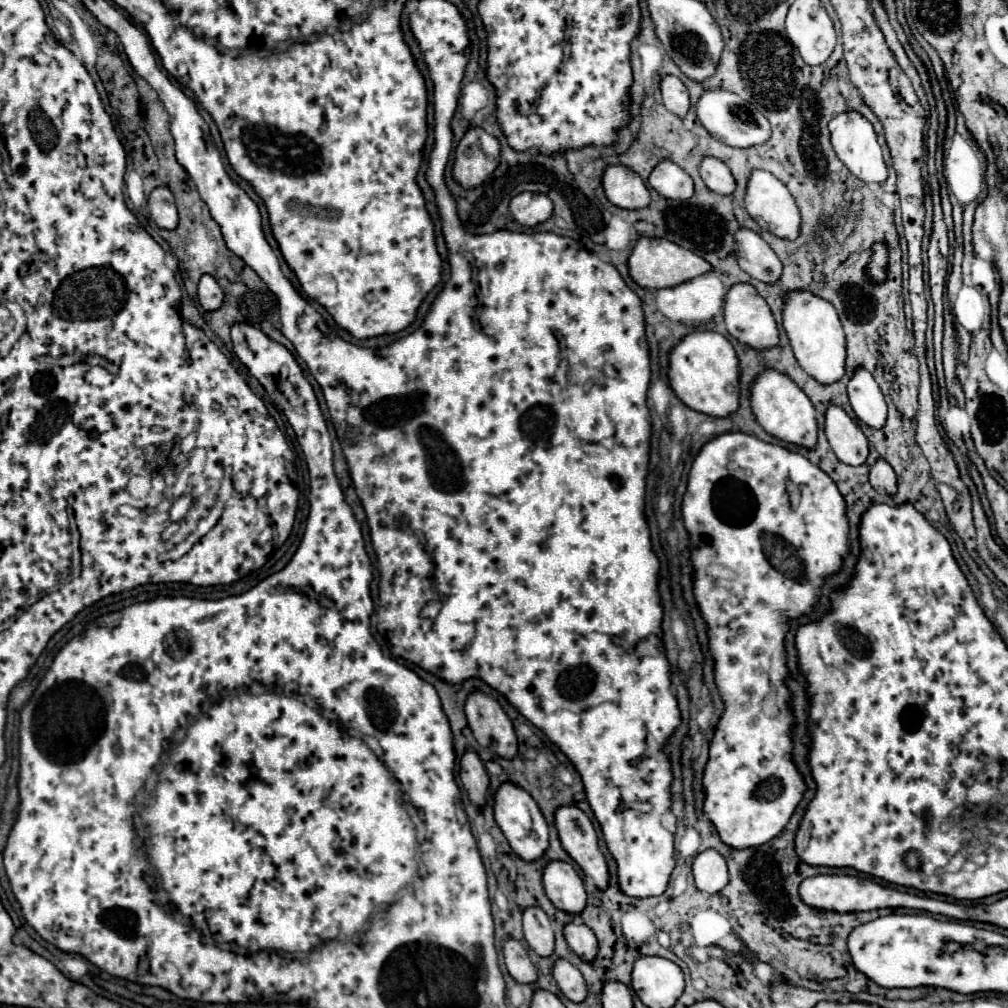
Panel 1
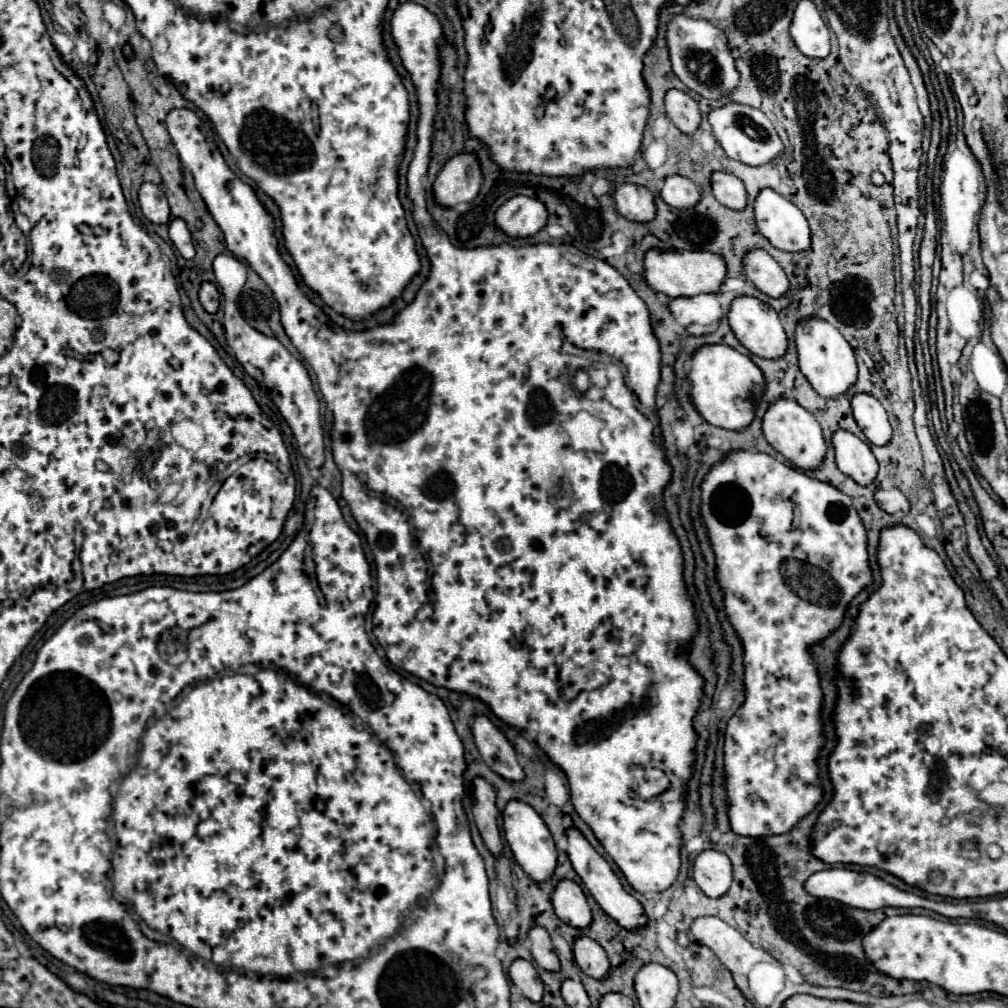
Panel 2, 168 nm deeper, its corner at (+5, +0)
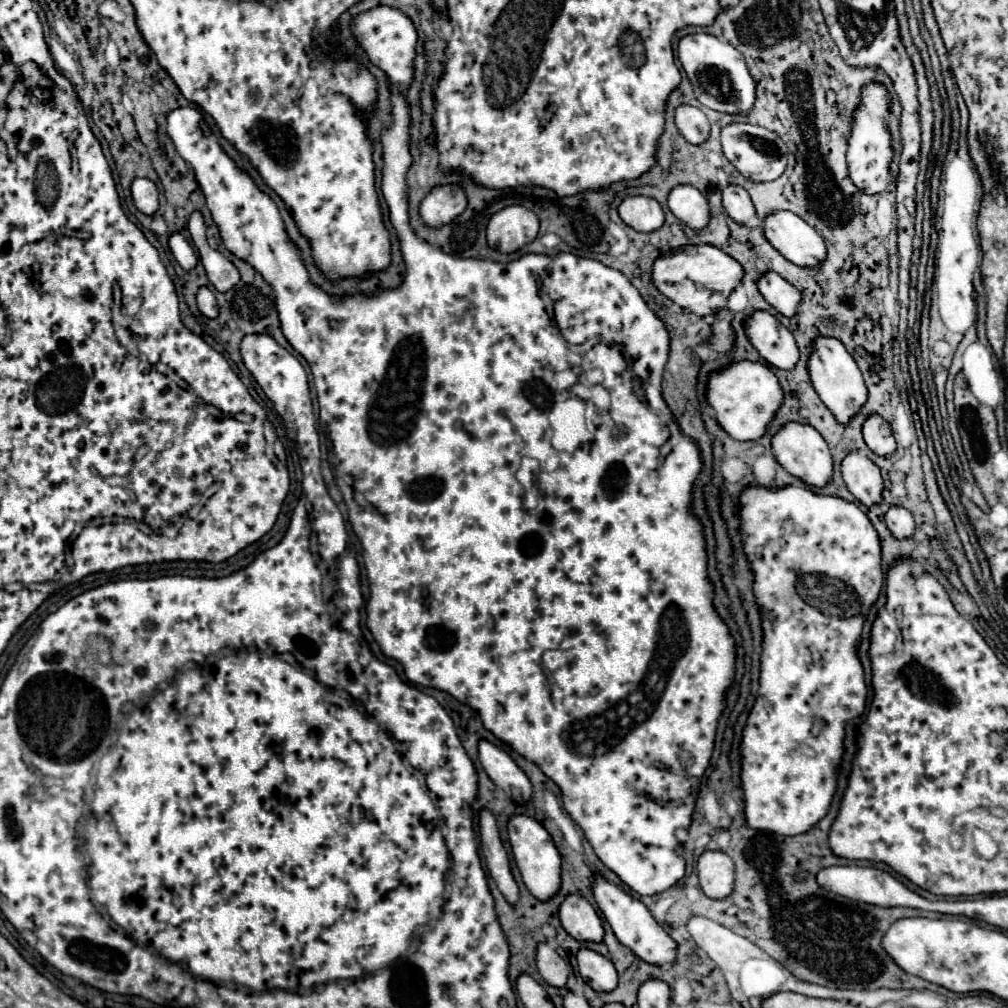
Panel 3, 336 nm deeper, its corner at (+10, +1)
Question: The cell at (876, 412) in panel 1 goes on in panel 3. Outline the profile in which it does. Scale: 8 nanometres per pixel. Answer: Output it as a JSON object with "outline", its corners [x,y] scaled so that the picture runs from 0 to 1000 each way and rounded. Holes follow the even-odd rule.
{"outline":[[[864,410],[858,420],[856,420],[856,434],[858,434],[858,439],[860,443],[870,449],[870,451],[884,451],[888,447],[888,436],[886,436],[886,430],[884,430],[884,424],[882,420],[870,412],[870,410]]]}

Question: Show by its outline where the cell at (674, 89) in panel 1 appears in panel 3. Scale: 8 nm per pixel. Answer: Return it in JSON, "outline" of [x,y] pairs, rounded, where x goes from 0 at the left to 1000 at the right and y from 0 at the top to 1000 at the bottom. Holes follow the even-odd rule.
{"outline":[[[674,104],[670,108],[670,124],[684,142],[697,142],[703,134],[703,120],[695,108],[688,104]]]}

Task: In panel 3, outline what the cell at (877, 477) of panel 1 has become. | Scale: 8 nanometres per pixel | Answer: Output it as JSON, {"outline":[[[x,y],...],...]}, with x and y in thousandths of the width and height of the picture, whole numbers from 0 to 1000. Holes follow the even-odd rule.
{"outline":[[[892,501],[882,503],[882,507],[878,509],[878,521],[890,535],[904,533],[908,527],[908,515],[906,515],[904,507],[900,507],[898,503],[892,503]]]}

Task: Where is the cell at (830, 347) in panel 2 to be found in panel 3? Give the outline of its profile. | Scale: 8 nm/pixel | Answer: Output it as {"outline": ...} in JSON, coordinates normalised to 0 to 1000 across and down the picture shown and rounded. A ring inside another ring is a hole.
{"outline":[[[811,334],[805,340],[805,352],[801,358],[801,368],[805,374],[805,380],[814,394],[814,398],[824,406],[824,410],[830,414],[832,420],[842,420],[842,416],[854,406],[854,402],[860,396],[860,386],[854,374],[854,368],[846,354],[840,350],[838,342],[830,338],[828,334]]]}

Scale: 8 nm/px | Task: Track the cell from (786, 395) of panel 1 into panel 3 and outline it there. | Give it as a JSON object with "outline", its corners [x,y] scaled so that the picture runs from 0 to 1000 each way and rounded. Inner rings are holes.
{"outline":[[[783,418],[779,420],[765,436],[765,445],[769,455],[773,457],[773,461],[783,467],[785,471],[797,475],[803,481],[809,483],[816,483],[820,481],[820,477],[824,475],[826,469],[826,457],[824,457],[824,449],[822,443],[818,441],[818,436],[814,434],[814,430],[811,430],[811,426],[807,426],[805,422],[799,420],[791,420],[791,418]]]}

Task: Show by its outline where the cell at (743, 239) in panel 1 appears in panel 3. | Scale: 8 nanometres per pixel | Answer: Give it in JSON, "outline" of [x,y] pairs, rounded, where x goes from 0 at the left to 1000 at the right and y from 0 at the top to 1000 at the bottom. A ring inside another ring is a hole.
{"outline":[[[761,269],[751,277],[753,291],[759,295],[759,299],[769,305],[775,313],[787,314],[791,311],[791,303],[795,299],[795,291],[783,283],[775,273]]]}

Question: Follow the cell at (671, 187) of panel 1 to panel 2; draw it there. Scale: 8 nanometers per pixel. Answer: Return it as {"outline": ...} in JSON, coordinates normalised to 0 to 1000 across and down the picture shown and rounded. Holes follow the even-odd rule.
{"outline":[[[663,175],[659,179],[659,187],[655,188],[655,194],[659,196],[661,202],[665,202],[667,206],[673,208],[681,208],[681,206],[688,206],[694,200],[694,188],[692,185],[679,177],[679,175]]]}

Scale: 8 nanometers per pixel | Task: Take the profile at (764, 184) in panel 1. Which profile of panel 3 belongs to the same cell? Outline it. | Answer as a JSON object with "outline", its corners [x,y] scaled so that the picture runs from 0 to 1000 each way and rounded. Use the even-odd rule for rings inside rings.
{"outline":[[[767,209],[757,219],[761,239],[785,261],[807,265],[818,257],[816,235],[785,209]]]}

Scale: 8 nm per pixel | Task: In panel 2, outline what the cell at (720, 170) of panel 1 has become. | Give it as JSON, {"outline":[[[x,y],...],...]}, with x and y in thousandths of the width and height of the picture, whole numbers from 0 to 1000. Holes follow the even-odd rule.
{"outline":[[[708,171],[706,173],[706,188],[714,202],[726,208],[736,208],[742,202],[742,192],[734,177],[722,171]]]}

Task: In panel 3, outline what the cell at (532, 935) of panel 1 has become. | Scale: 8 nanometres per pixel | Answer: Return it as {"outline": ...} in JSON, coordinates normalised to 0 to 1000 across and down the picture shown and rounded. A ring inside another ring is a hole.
{"outline":[[[535,936],[533,938],[533,961],[539,969],[541,975],[549,977],[549,979],[559,979],[563,975],[563,967],[564,967],[564,959],[563,955],[551,945],[549,939],[545,939],[543,936]]]}

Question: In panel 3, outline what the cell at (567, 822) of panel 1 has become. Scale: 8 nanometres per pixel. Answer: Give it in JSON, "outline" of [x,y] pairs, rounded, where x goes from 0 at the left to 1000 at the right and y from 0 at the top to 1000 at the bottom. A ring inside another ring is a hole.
{"outline":[[[594,866],[586,868],[586,876],[588,876],[588,890],[590,890],[596,906],[600,908],[602,916],[606,918],[610,930],[620,939],[624,939],[632,949],[636,949],[638,953],[648,955],[648,957],[660,957],[660,955],[670,953],[670,934],[658,924],[658,920],[648,912],[644,902],[634,892],[626,890],[614,878],[602,874]]]}

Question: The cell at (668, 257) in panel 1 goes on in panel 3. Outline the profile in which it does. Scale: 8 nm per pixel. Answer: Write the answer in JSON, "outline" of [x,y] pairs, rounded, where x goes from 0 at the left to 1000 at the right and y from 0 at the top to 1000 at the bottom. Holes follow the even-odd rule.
{"outline":[[[682,243],[655,252],[648,261],[648,283],[678,307],[691,313],[701,313],[719,307],[721,295],[735,279],[737,265],[719,249],[707,243]]]}

